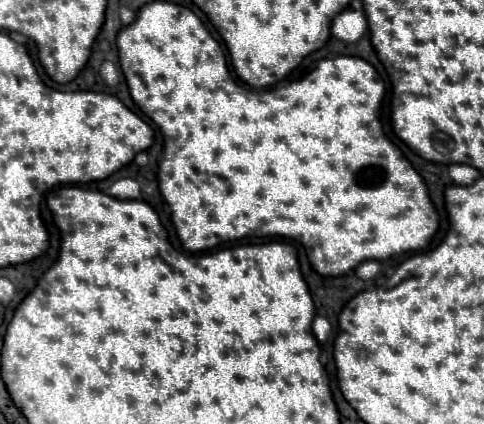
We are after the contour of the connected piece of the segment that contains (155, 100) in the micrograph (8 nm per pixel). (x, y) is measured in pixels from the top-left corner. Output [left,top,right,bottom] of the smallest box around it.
[117,2,439,276]

